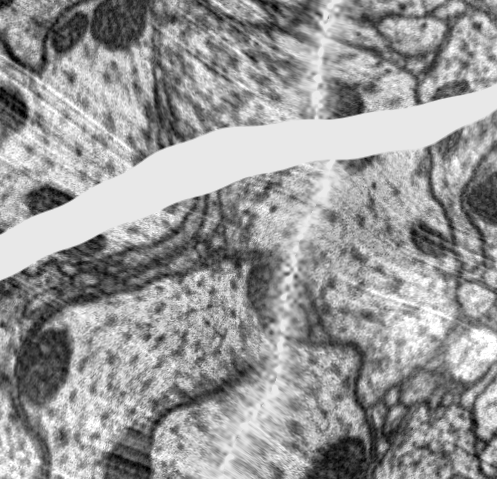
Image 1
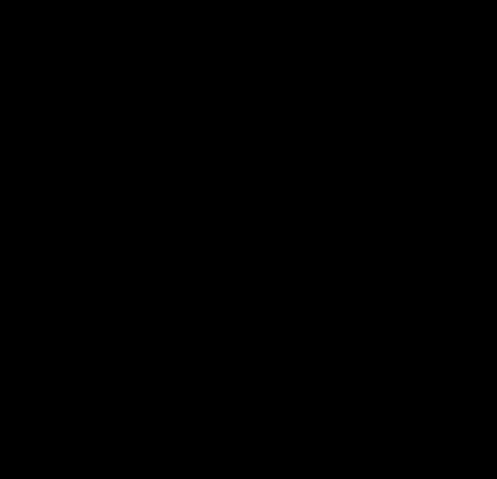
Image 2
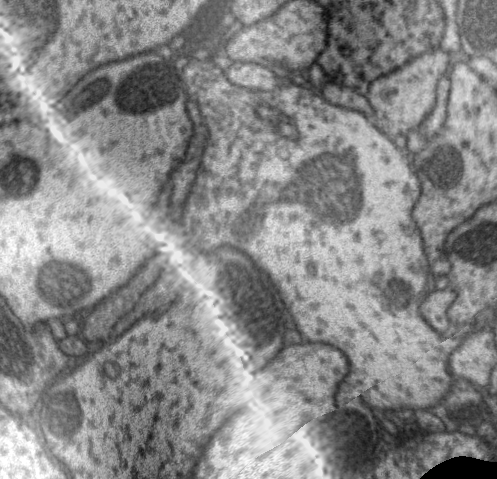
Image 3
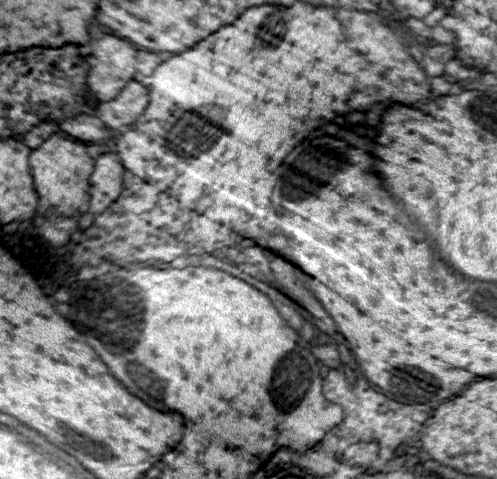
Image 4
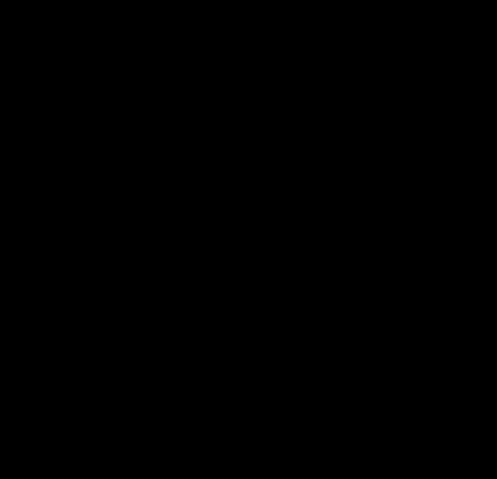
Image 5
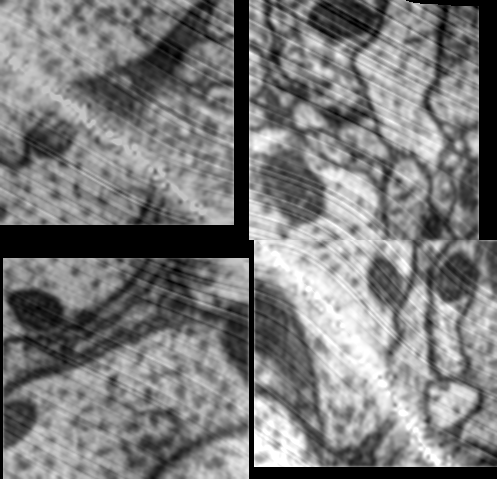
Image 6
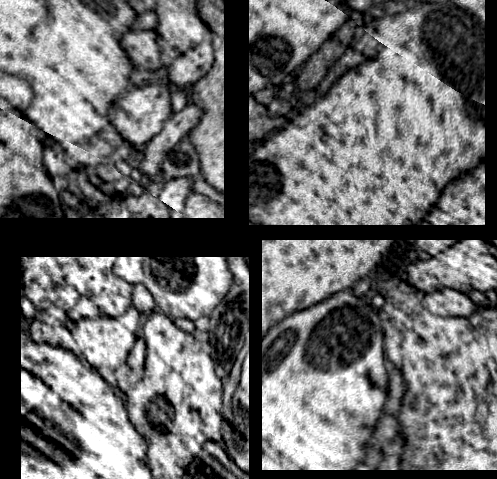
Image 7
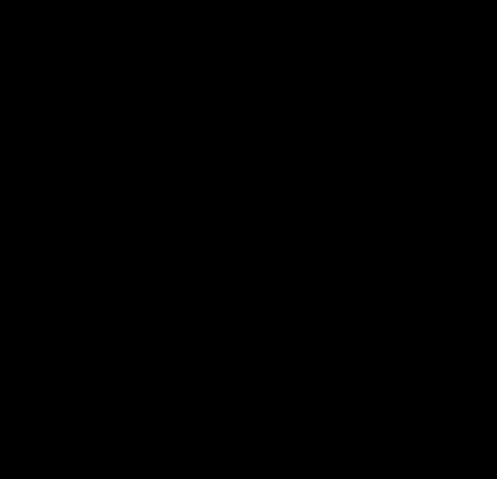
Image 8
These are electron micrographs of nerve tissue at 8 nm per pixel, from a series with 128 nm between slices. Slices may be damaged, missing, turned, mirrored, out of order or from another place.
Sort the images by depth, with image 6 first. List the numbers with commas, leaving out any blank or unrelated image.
6, 4, 1, 7, 3

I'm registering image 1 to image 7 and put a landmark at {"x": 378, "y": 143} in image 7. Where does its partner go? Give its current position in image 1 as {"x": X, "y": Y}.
{"x": 187, "y": 332}

